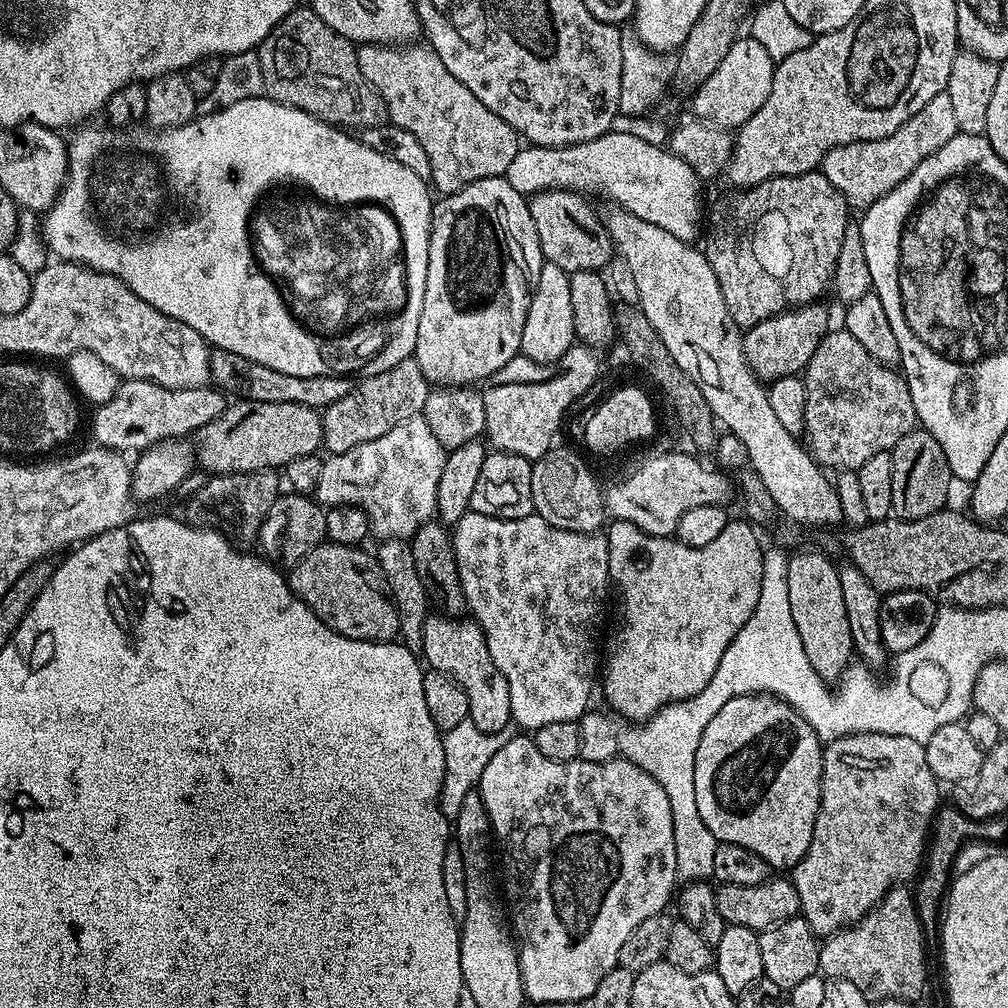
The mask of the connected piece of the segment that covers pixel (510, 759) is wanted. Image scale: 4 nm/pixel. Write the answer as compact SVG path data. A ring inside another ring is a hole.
M524 734L513 735L510 742L506 742L506 746L502 746L502 750L498 750L498 754L494 754L494 758L490 758L490 762L486 762L486 770L482 770L482 778L478 785L478 791L482 802L486 806L486 814L488 821L492 827L492 835L495 843L500 843L500 864L504 867L504 892L502 888L502 896L508 899L506 903L507 911L510 913L510 928L514 933L515 939L518 941L518 951L520 953L520 973L522 974L522 986L524 987L525 997L529 1001L532 1000L540 1006L546 1006L550 1002L574 1002L586 998L590 994L594 994L594 990L598 990L598 982L602 982L602 978L606 978L606 974L610 969L617 967L620 963L620 951L626 938L630 938L630 933L638 927L641 922L646 922L646 918L651 916L659 916L665 911L667 904L671 905L674 900L674 893L678 888L678 877L676 874L676 855L674 854L674 818L670 814L670 798L666 798L666 790L662 790L662 786L650 774L646 774L646 770L642 770L638 766L634 766L634 762L617 758L615 760L607 760L599 764L598 762L586 762L585 760L572 760L569 764L562 762L550 762L550 758L544 757L538 750L538 746Z

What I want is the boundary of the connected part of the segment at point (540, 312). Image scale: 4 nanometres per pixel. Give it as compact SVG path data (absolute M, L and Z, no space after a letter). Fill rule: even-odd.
M545 263L532 289L526 326L522 326L520 351L539 364L555 364L577 343L574 330L574 310L570 303L570 274L562 266Z

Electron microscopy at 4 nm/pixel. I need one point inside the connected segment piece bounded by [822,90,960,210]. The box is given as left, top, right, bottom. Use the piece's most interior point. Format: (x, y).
(863, 171)

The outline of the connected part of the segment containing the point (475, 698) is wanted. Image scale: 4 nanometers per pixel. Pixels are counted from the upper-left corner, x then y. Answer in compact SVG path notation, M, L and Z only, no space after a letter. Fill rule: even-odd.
M429 614L425 618L422 640L423 663L433 672L441 672L454 678L454 682L458 682L458 686L466 690L468 719L474 722L474 726L478 726L478 730L500 732L513 723L510 710L510 686L506 686L506 678L502 678L502 670L494 666L494 658L490 658L486 638L475 620Z

